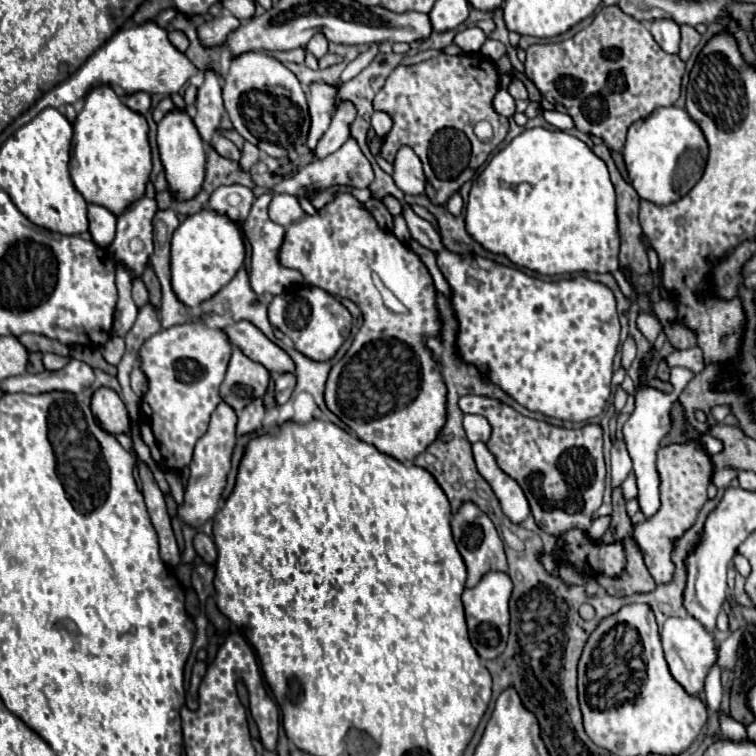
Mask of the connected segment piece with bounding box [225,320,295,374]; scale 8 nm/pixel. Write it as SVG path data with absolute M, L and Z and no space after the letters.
M241 320L233 326L225 328L225 334L233 344L237 344L245 356L249 356L255 362L261 362L269 372L295 372L295 362L291 356L273 344L259 328L255 328L251 322Z

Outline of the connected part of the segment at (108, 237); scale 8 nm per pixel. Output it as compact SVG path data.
M89 204L89 234L99 248L107 248L115 238L115 216L97 204Z

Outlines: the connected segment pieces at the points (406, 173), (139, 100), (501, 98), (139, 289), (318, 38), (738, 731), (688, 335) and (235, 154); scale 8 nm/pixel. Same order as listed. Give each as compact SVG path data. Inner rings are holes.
M403 146L395 158L393 180L405 194L423 194L425 192L425 176L421 168L421 160L409 146Z
M137 92L137 94L131 94L125 104L137 114L145 114L151 108L151 98L145 92Z
M501 88L501 90L497 92L497 96L495 96L495 100L493 100L493 106L495 106L495 110L497 110L501 116L505 116L505 118L511 118L511 116L515 114L515 100L513 100L513 96L511 96L505 88Z
M135 278L133 280L133 300L139 308L143 308L147 302L149 302L149 296L147 296L147 288L145 284L141 282L141 278Z
M319 32L319 34L315 34L309 42L307 42L307 50L311 52L311 54L315 54L317 58L321 58L321 56L325 56L327 54L327 38Z
M729 716L721 718L721 734L723 734L723 738L733 740L733 742L741 742L741 740L747 738L745 726L739 724L739 722L735 722L735 720L731 720Z
M673 323L664 328L666 328L665 334L667 339L673 347L685 349L696 345L695 332L689 330L684 325Z
M215 136L215 138L213 138L213 146L215 146L215 150L217 150L223 158L229 158L229 160L239 160L239 158L241 158L239 148L237 148L233 142L229 142L227 138Z

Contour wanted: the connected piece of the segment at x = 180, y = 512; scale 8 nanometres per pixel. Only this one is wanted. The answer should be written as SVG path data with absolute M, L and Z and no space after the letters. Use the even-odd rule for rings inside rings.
M221 402L215 408L215 412L211 414L209 430L195 446L193 460L189 464L191 474L189 474L189 480L185 486L183 504L177 508L177 516L181 518L181 522L191 526L191 528L203 526L209 518L213 518L217 514L217 502L219 502L221 492L225 488L225 478L227 478L227 472L231 468L231 454L233 454L235 440L237 440L235 424L237 424L237 414L225 402Z

